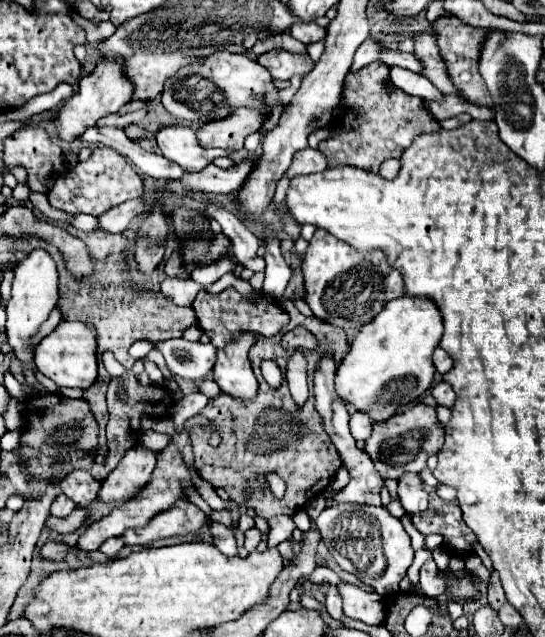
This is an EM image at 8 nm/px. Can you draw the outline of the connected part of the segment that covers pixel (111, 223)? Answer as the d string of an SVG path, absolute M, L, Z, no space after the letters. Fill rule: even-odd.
M131 199L131 201L125 201L123 205L117 205L113 209L109 209L107 213L99 215L97 217L97 229L101 231L107 231L107 233L123 233L127 229L127 225L149 211L149 203L143 201L143 199Z

